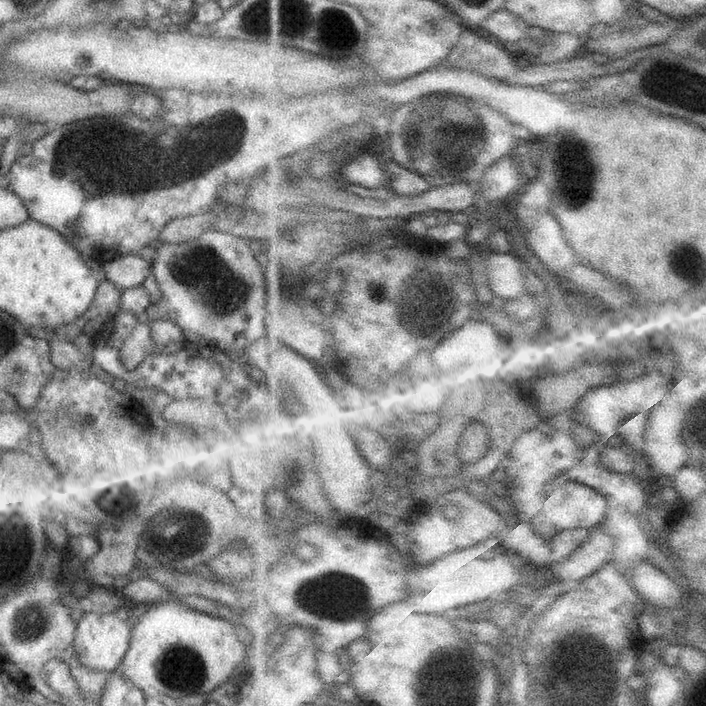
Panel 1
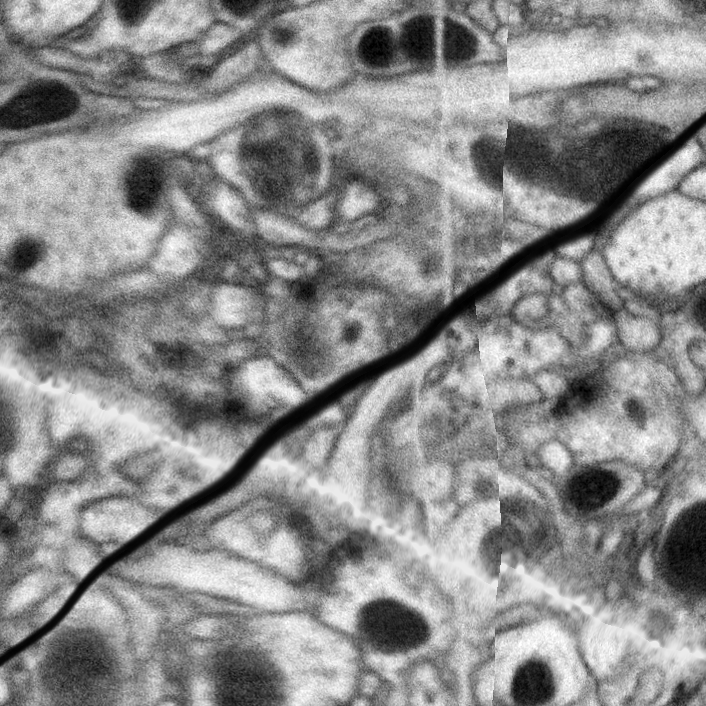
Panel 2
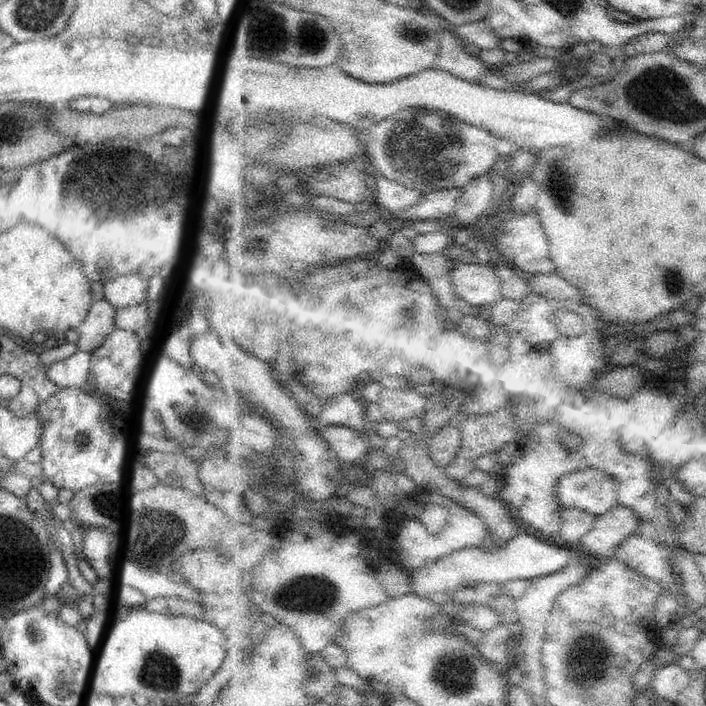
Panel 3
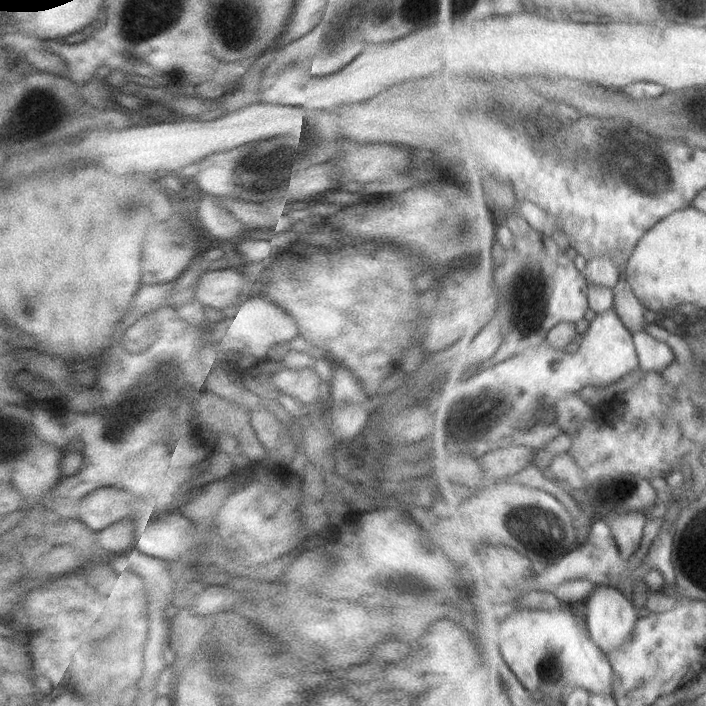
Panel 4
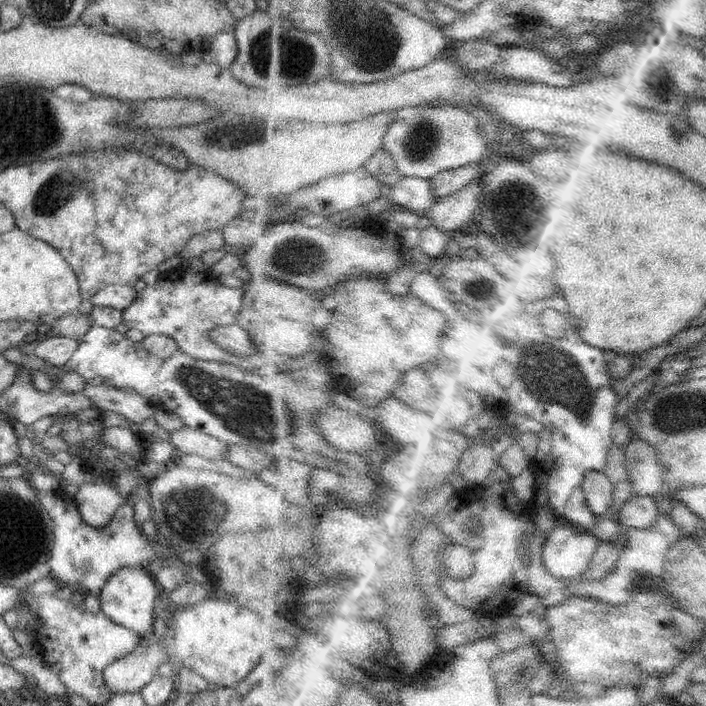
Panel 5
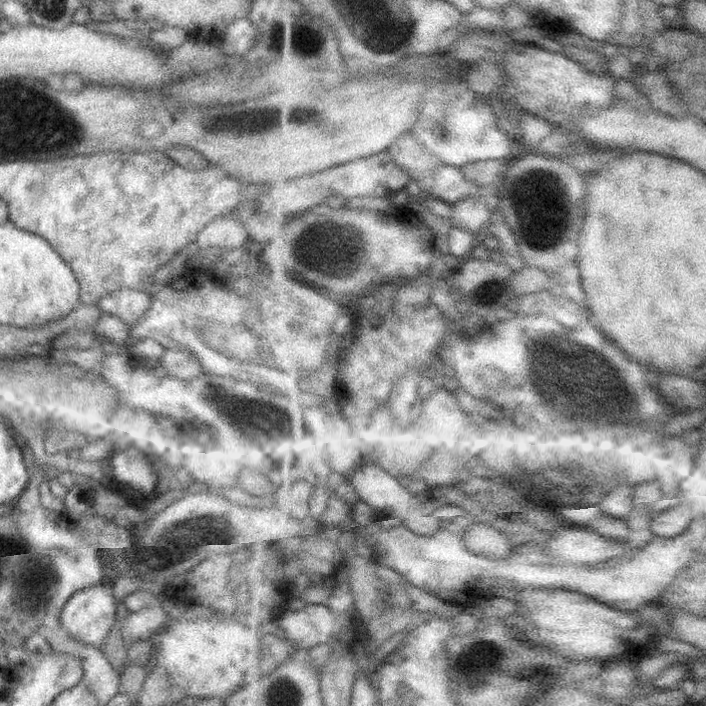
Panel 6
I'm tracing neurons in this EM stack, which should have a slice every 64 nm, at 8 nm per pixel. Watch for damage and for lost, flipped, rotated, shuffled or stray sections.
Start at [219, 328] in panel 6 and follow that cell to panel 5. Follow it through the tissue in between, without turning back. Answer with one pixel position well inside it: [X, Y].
[231, 338]

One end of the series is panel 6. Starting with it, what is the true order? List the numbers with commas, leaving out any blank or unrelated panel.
6, 5, 4, 3, 2, 1

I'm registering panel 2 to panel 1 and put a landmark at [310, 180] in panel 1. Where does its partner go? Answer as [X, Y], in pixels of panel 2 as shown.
[408, 207]

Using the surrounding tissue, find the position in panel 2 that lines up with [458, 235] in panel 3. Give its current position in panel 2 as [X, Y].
[255, 256]

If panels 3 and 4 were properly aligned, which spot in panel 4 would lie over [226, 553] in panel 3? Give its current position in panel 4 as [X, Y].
[476, 549]

